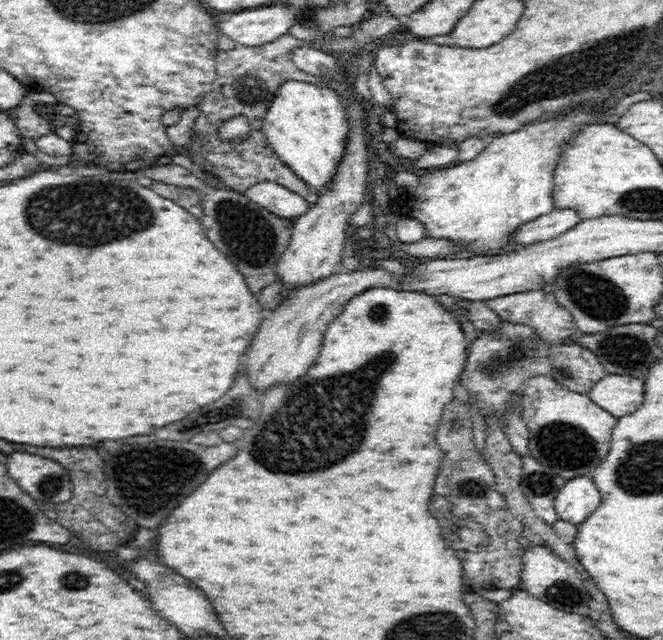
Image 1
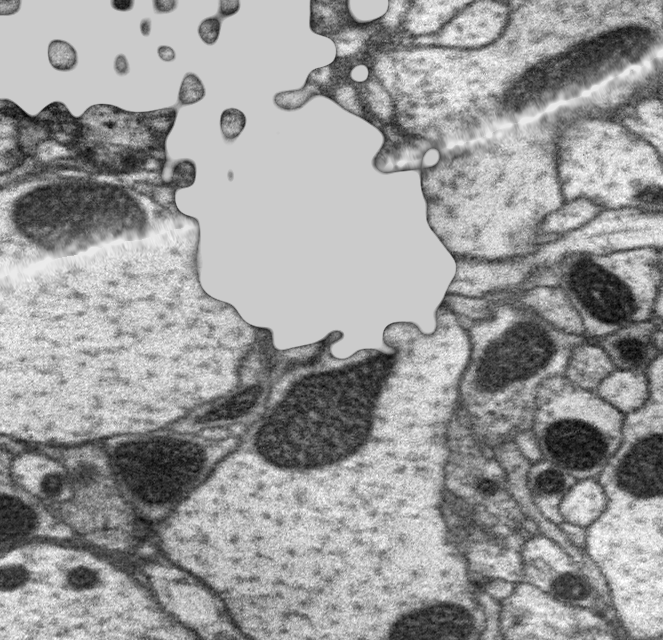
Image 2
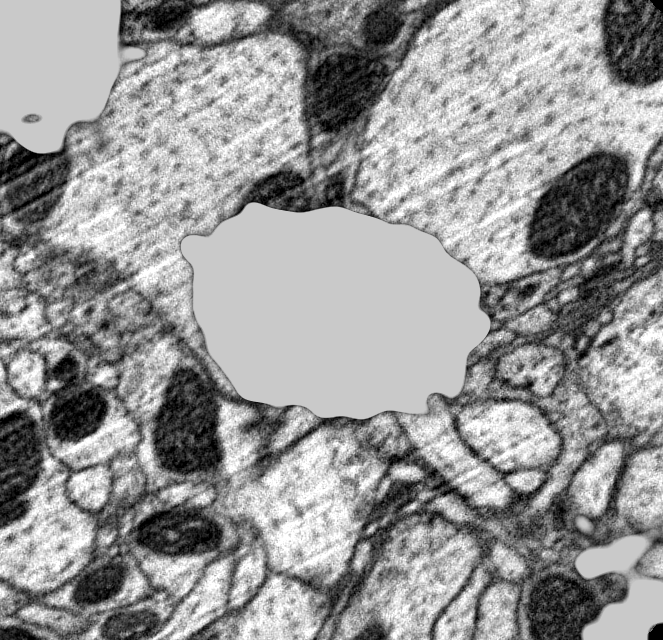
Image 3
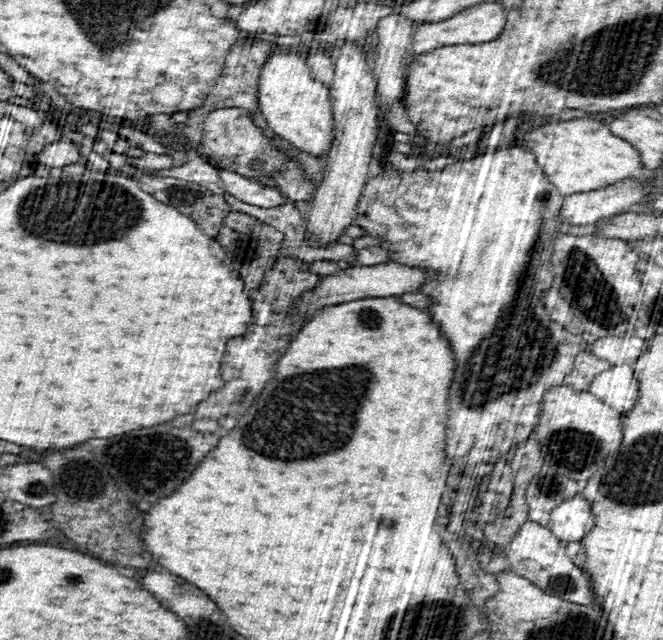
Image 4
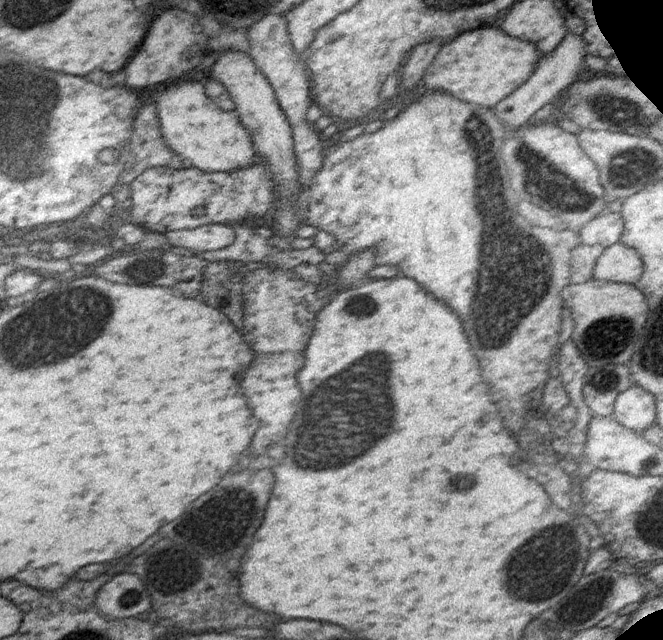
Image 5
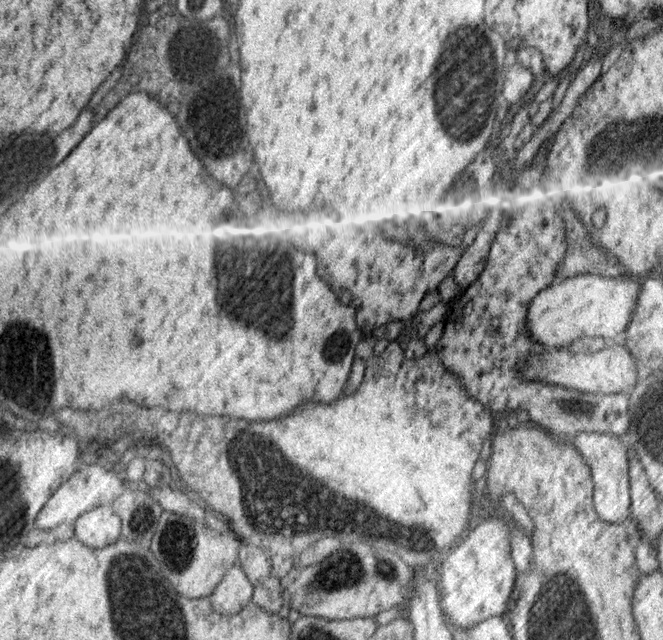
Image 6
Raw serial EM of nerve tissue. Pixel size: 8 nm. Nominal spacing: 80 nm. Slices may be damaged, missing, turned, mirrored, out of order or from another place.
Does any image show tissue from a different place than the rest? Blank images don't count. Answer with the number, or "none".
none

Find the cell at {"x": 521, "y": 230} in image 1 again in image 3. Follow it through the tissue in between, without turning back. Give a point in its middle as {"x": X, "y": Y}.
{"x": 248, "y": 576}

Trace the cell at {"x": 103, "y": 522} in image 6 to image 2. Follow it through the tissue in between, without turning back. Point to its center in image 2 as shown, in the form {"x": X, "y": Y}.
{"x": 584, "y": 505}

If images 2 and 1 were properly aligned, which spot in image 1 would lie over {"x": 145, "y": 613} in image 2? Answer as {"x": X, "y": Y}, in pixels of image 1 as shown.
{"x": 138, "y": 615}

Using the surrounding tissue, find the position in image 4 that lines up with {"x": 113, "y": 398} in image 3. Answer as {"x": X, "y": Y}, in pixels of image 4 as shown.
{"x": 535, "y": 431}

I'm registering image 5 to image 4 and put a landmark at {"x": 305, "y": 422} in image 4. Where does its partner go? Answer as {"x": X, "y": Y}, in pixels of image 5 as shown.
{"x": 350, "y": 424}

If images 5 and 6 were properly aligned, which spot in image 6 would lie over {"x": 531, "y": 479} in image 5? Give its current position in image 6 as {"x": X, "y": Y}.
{"x": 99, "y": 402}

